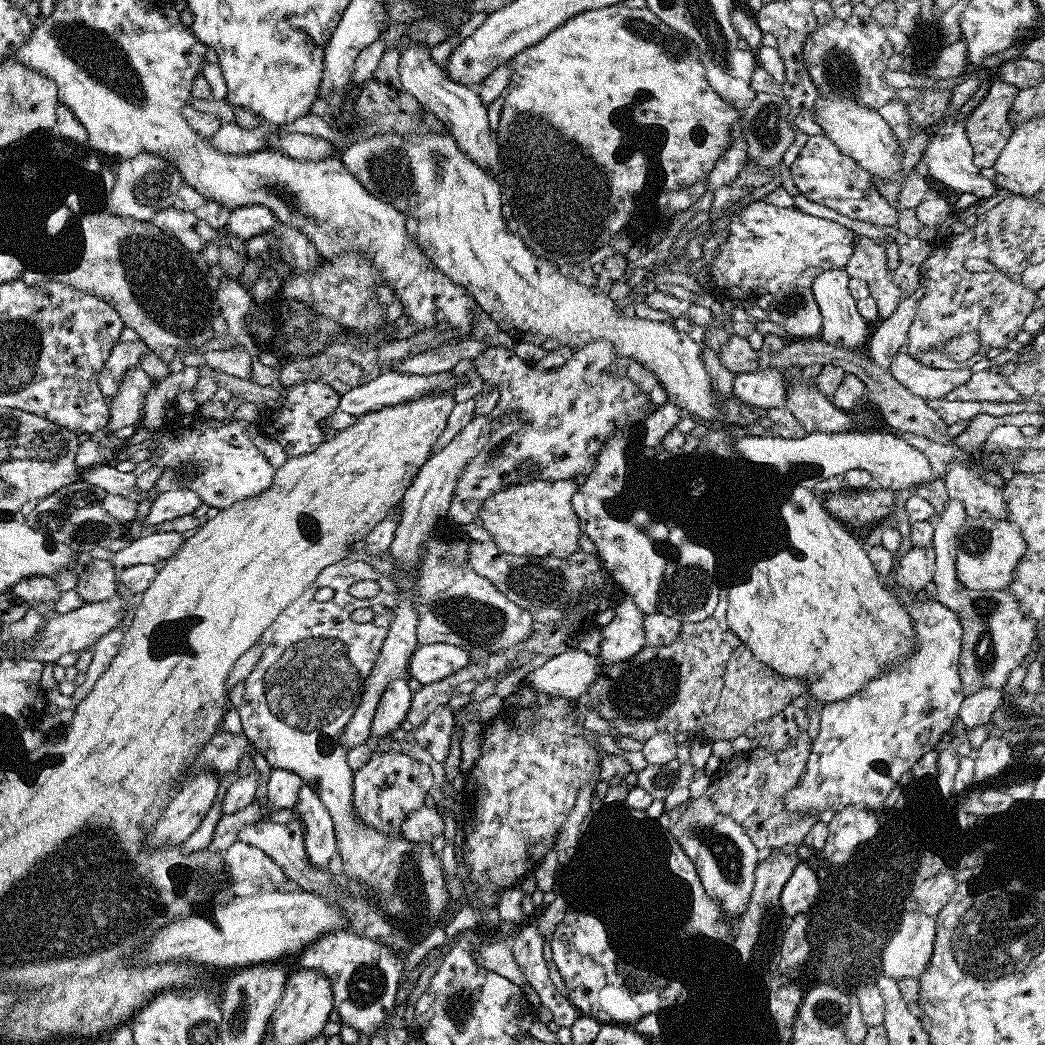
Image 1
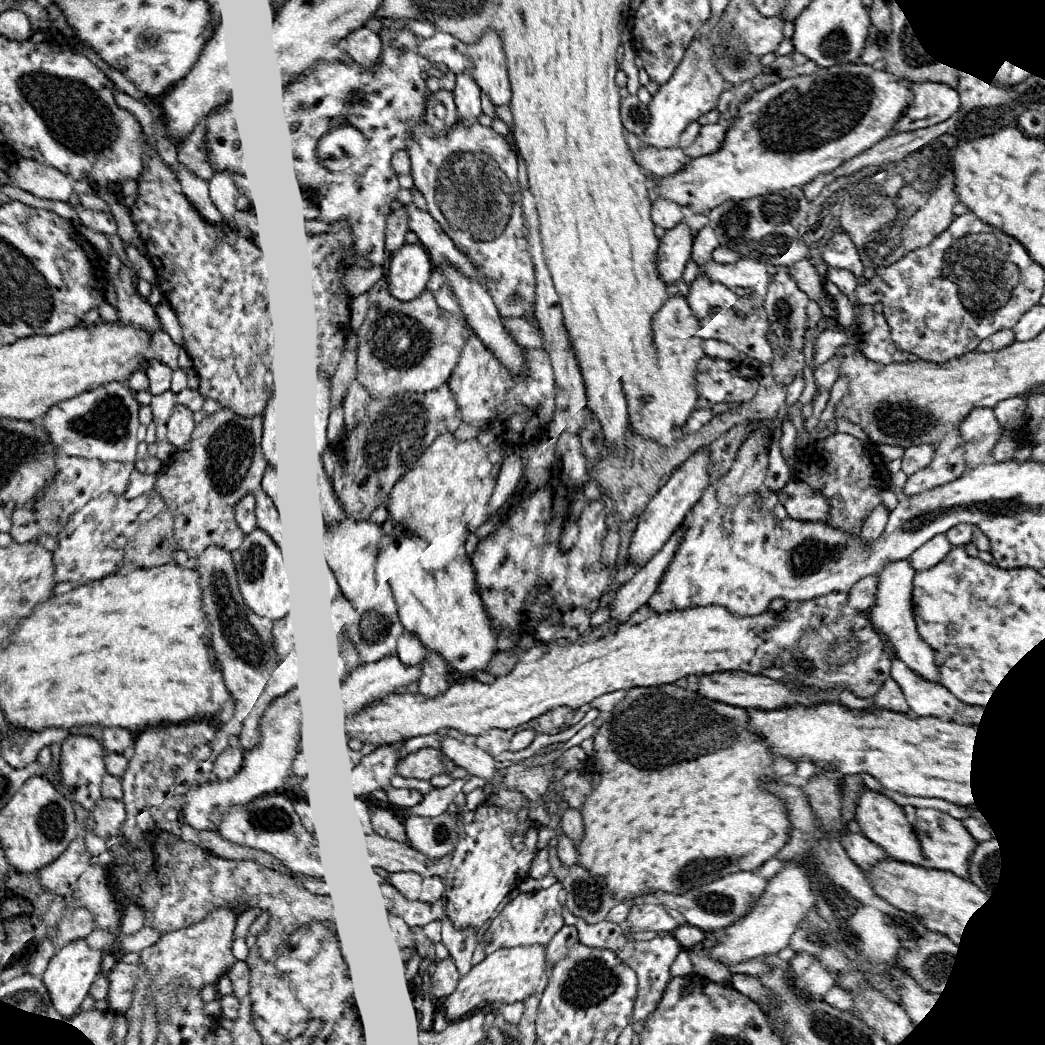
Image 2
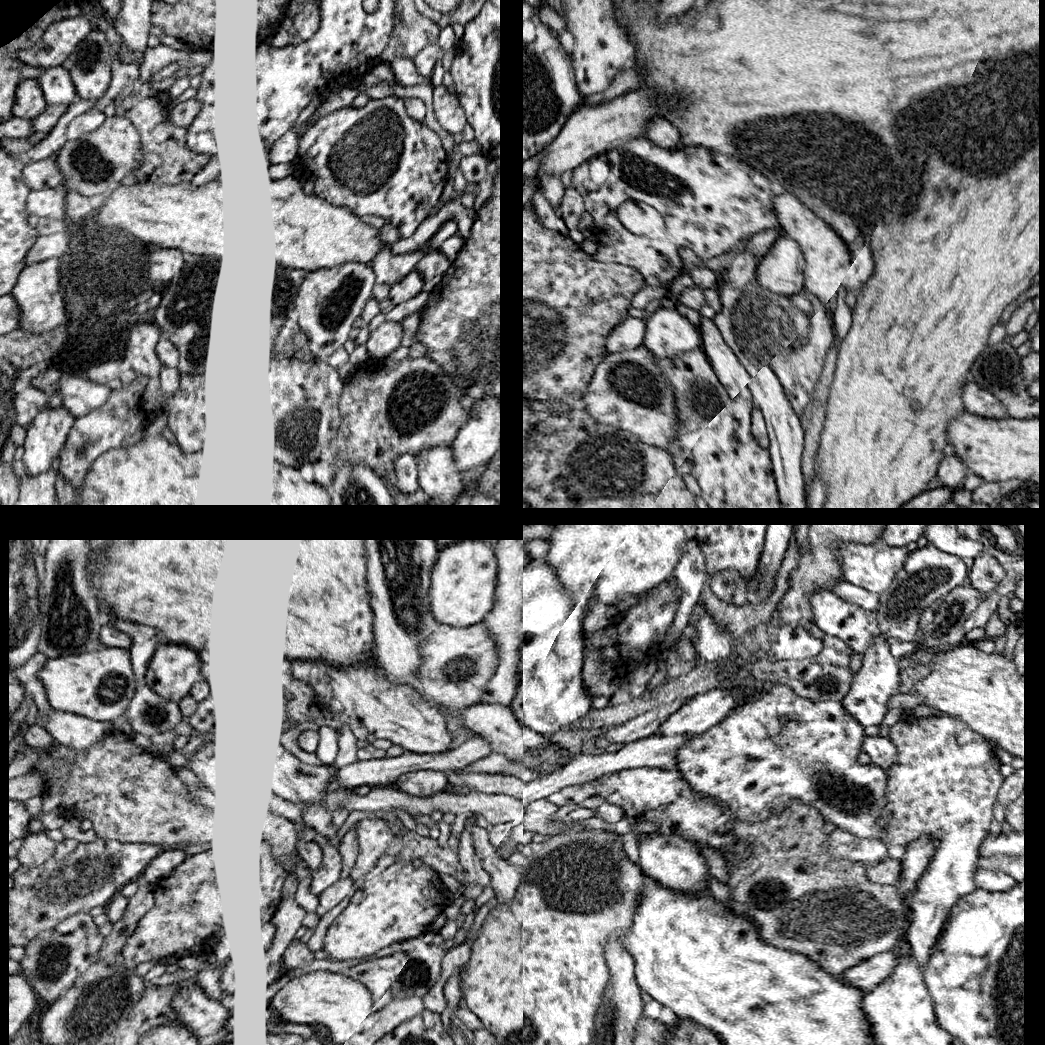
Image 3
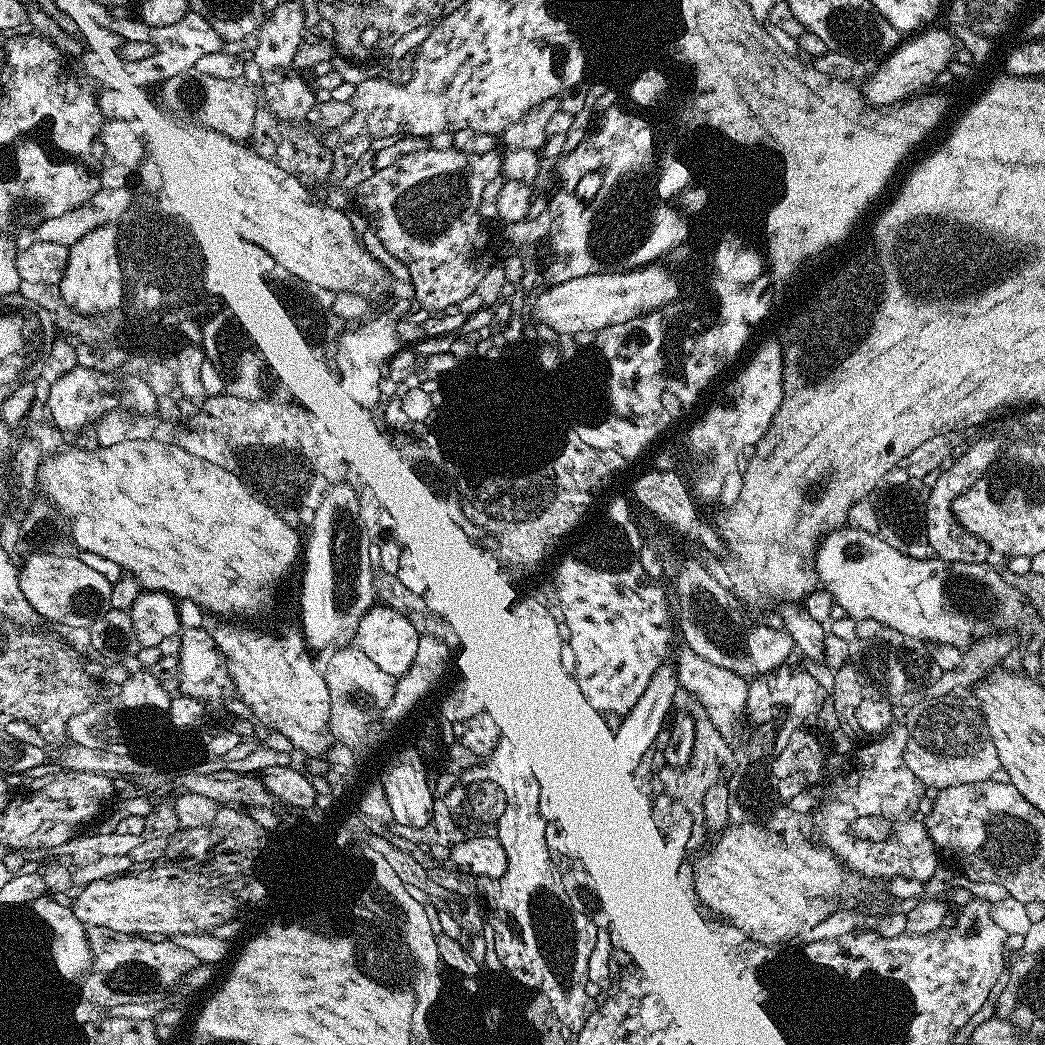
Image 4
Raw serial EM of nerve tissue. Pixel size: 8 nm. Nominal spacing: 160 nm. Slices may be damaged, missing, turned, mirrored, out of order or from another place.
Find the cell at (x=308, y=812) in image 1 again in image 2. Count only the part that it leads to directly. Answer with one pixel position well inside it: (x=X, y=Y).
(x=364, y=43)

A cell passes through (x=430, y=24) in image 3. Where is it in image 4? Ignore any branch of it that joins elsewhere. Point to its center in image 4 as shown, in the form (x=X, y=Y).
(x=528, y=130)

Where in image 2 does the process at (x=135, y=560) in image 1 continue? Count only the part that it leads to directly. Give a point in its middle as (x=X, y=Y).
(x=676, y=245)

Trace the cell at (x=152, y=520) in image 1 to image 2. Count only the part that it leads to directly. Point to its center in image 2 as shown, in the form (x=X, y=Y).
(x=714, y=302)

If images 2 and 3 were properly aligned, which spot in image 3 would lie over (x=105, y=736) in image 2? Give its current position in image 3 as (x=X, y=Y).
(x=198, y=661)

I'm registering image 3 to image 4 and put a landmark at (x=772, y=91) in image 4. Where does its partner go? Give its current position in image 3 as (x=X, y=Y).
(x=606, y=8)

